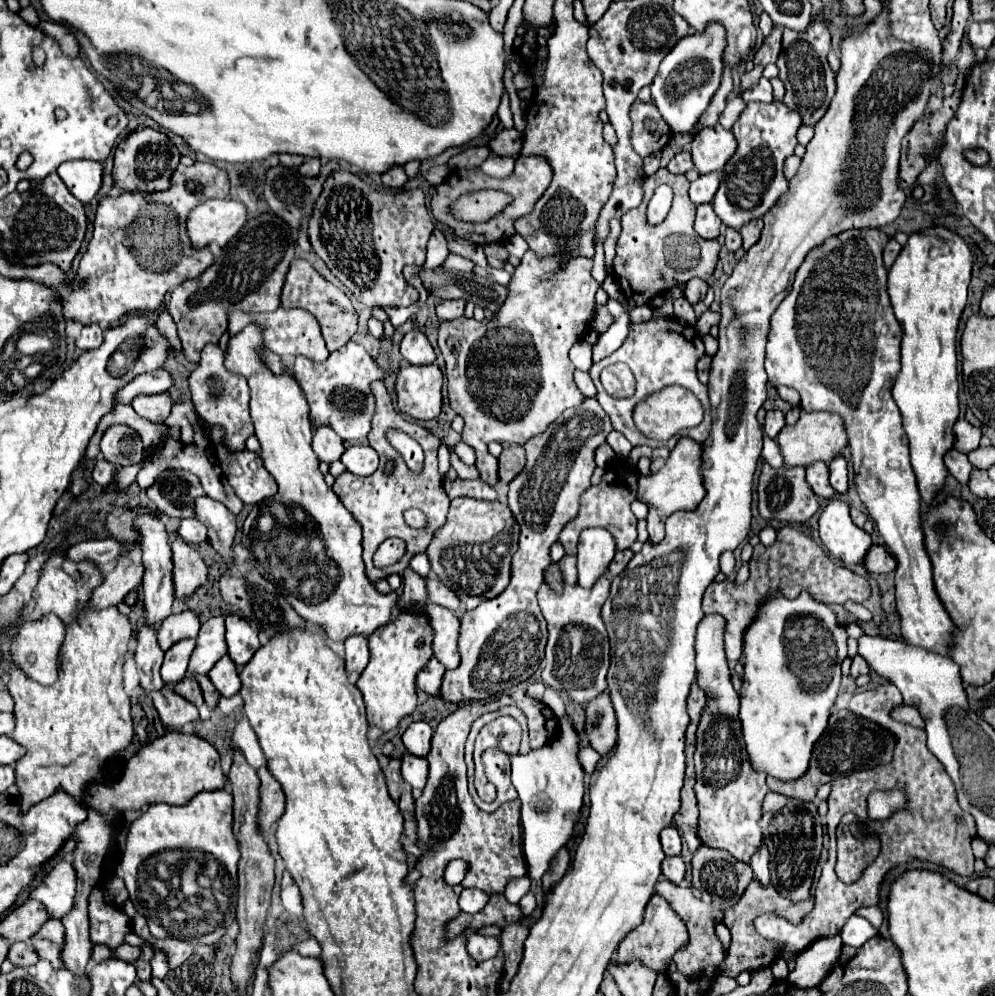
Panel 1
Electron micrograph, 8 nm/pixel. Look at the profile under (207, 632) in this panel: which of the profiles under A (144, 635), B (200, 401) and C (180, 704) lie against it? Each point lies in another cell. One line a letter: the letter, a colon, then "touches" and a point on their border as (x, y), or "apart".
A: apart
B: apart
C: apart

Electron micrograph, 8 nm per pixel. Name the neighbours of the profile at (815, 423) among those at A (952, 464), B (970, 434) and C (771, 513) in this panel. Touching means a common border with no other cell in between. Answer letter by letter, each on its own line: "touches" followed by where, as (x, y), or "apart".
A: apart
B: apart
C: touches (794, 466)

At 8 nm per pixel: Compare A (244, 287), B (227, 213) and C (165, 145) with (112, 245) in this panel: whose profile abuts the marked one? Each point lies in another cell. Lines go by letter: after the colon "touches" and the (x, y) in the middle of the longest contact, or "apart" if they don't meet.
A: touches (196, 277)
B: touches (191, 211)
C: touches (155, 190)

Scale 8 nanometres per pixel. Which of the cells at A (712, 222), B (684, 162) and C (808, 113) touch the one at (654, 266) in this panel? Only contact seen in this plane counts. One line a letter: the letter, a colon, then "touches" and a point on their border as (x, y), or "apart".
A: touches (695, 229)
B: touches (673, 173)
C: apart

